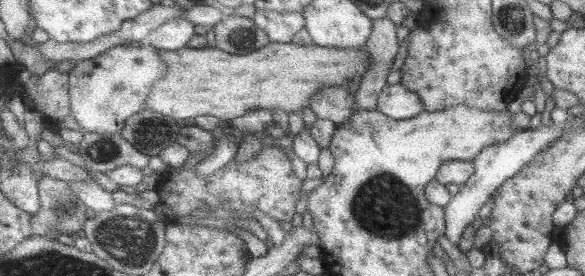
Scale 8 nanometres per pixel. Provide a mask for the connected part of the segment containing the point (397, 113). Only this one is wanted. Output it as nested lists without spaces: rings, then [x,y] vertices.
[[[400,83],[387,84],[380,91],[377,109],[394,120],[409,119],[425,110],[420,96]]]

